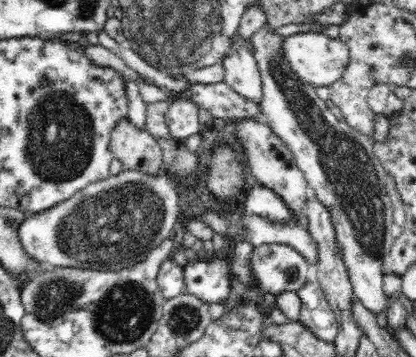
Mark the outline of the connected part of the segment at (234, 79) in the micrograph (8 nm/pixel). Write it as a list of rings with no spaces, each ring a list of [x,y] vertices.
[[[240,32],[232,34],[229,50],[221,65],[224,67],[224,81],[242,96],[259,105],[261,96],[260,74],[253,51]]]

